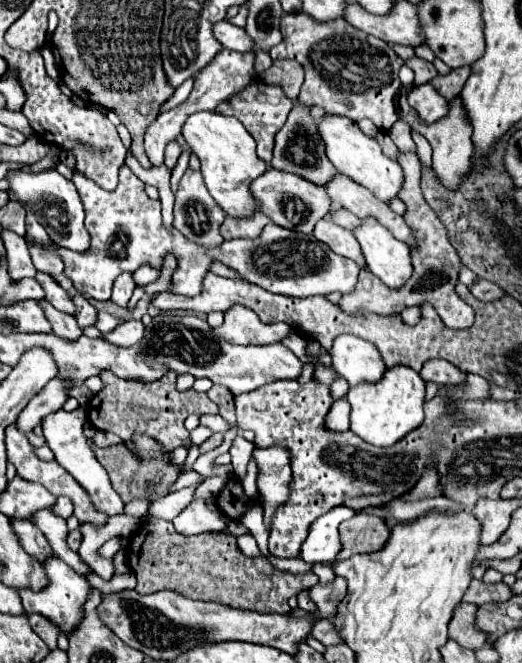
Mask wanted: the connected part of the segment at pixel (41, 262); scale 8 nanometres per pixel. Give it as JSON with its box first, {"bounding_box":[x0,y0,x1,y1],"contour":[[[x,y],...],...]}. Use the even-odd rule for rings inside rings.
{"bounding_box":[28,243,64,275],"contour":[[[28,243],[28,251],[30,251],[30,257],[32,257],[32,263],[36,265],[38,271],[44,271],[48,275],[60,275],[64,271],[64,263],[62,263],[62,257],[56,255],[52,249],[46,249],[42,245],[36,245],[36,243]]]}

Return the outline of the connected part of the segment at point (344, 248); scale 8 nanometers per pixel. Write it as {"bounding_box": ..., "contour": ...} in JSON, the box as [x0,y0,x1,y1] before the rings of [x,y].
{"bounding_box":[314,219,366,269],"contour":[[[322,219],[316,223],[314,227],[314,237],[322,243],[326,243],[334,253],[346,257],[346,259],[352,259],[354,263],[358,263],[360,269],[366,269],[366,261],[364,261],[364,255],[362,255],[362,249],[360,249],[360,243],[356,241],[356,237],[338,227],[332,219]]]}

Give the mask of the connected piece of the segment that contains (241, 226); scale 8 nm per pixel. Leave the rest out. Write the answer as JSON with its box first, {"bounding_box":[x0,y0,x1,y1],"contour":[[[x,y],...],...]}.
{"bounding_box":[220,213,270,239],"contour":[[[258,213],[254,219],[226,219],[224,225],[220,227],[220,233],[224,239],[252,239],[258,237],[262,233],[262,227],[268,223],[270,219],[264,217],[264,213]]]}

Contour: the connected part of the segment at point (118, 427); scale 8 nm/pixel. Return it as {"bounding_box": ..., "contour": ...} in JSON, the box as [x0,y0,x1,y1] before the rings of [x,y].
{"bounding_box":[88,371,218,455],"contour":[[[104,371],[100,375],[104,389],[92,397],[88,407],[90,423],[100,431],[110,431],[122,437],[124,443],[130,443],[136,433],[146,433],[154,441],[160,443],[162,453],[170,455],[176,447],[190,447],[190,433],[184,427],[184,419],[188,415],[216,415],[218,407],[206,397],[206,393],[176,391],[176,375],[168,371],[158,383],[126,383],[118,379],[112,371]]]}

